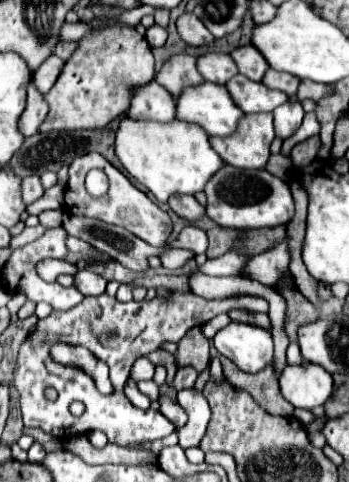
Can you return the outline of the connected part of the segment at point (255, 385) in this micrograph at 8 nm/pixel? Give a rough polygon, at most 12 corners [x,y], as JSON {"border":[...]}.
{"border":[[222,357],[230,385],[246,389],[268,413],[292,415],[274,361],[256,375]]}

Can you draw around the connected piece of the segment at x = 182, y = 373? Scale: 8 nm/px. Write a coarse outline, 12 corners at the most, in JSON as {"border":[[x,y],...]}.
{"border":[[180,367],[174,379],[174,389],[194,387],[198,371]]}

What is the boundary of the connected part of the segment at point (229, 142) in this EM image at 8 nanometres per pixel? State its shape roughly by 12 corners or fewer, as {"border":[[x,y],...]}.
{"border":[[246,113],[232,135],[210,137],[228,165],[262,169],[272,113]]}

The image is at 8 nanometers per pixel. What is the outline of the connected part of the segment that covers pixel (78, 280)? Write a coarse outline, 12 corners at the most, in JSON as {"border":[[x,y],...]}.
{"border":[[90,269],[74,275],[74,287],[84,296],[105,292],[107,280]]}

